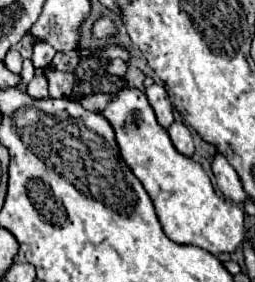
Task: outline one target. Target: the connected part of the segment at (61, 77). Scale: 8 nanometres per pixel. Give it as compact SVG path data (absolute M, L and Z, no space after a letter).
M53 71L49 75L49 97L53 97L53 99L69 97L71 89L73 89L73 83L75 83L75 75L73 73Z

